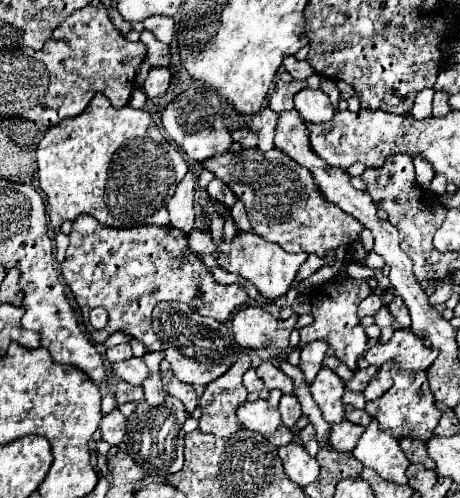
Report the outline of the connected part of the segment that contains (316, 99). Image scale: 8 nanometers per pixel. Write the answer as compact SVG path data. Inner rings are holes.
M303 88L295 96L295 108L303 116L305 122L327 122L331 120L335 108L329 100L329 96L323 90L313 90L313 88Z

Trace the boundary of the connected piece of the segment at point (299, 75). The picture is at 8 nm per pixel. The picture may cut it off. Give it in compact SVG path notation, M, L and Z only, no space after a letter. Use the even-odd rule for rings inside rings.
M287 56L285 58L285 62L283 62L283 66L285 66L285 70L295 78L295 80L305 80L305 78L309 78L311 74L315 74L315 70L303 60L297 60L295 56Z

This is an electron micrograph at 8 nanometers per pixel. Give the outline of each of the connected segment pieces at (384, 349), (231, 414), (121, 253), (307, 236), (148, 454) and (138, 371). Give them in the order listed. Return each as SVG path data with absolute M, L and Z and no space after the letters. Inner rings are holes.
M395 330L389 342L373 344L363 354L363 358L375 366L381 366L387 360L395 360L403 370L411 372L411 370L427 370L437 358L437 350L427 348L423 340L417 338L411 330Z
M241 354L239 360L217 380L207 384L201 396L201 432L215 434L219 438L239 432L243 426L235 420L239 404L247 402L247 390L243 386L243 374L251 368L247 354Z
M79 216L73 222L73 230L69 234L69 248L67 248L67 256L65 262L61 264L61 274L65 278L65 282L69 284L81 314L83 314L83 322L91 334L91 340L95 344L103 344L113 332L123 332L133 336L135 340L143 342L147 350L161 350L163 342L159 340L159 336L153 332L151 328L151 312L153 306L159 300L169 300L169 302L185 302L189 308L193 308L197 314L201 316L209 316L215 318L219 322L227 322L235 316L235 312L239 312L241 308L245 308L249 304L249 294L243 286L239 284L217 284L211 270L201 262L201 258L191 252L189 244L187 244L187 234L179 228L173 226L163 226L163 228L107 228L101 226L93 216ZM199 288L203 288L201 298L203 298L203 306L195 306L195 298L199 296ZM97 306L103 306L109 312L109 322L105 328L95 330L89 324L89 312Z
M229 150L219 156L211 156L207 162L203 160L201 166L211 170L233 190L237 198L241 198L253 232L279 244L287 252L307 252L323 258L329 250L359 240L363 224L359 224L353 216L347 216L335 204L325 202L311 172L295 164L295 160L291 160L285 152L269 150L269 154L265 154L259 150Z
M173 397L167 398L161 406L149 406L141 402L135 412L127 418L125 432L125 452L147 472L157 476L171 476L183 466L183 424L187 420L187 412L183 403Z
M129 358L125 362L115 362L111 364L111 372L129 384L143 384L143 380L149 376L149 368L145 366L143 358Z

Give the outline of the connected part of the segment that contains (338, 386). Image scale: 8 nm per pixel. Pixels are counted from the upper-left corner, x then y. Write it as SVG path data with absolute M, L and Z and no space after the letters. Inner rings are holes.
M321 368L315 382L311 384L311 394L317 406L323 412L323 418L329 424L339 424L345 416L345 404L343 404L343 392L345 384L343 380L329 368Z

